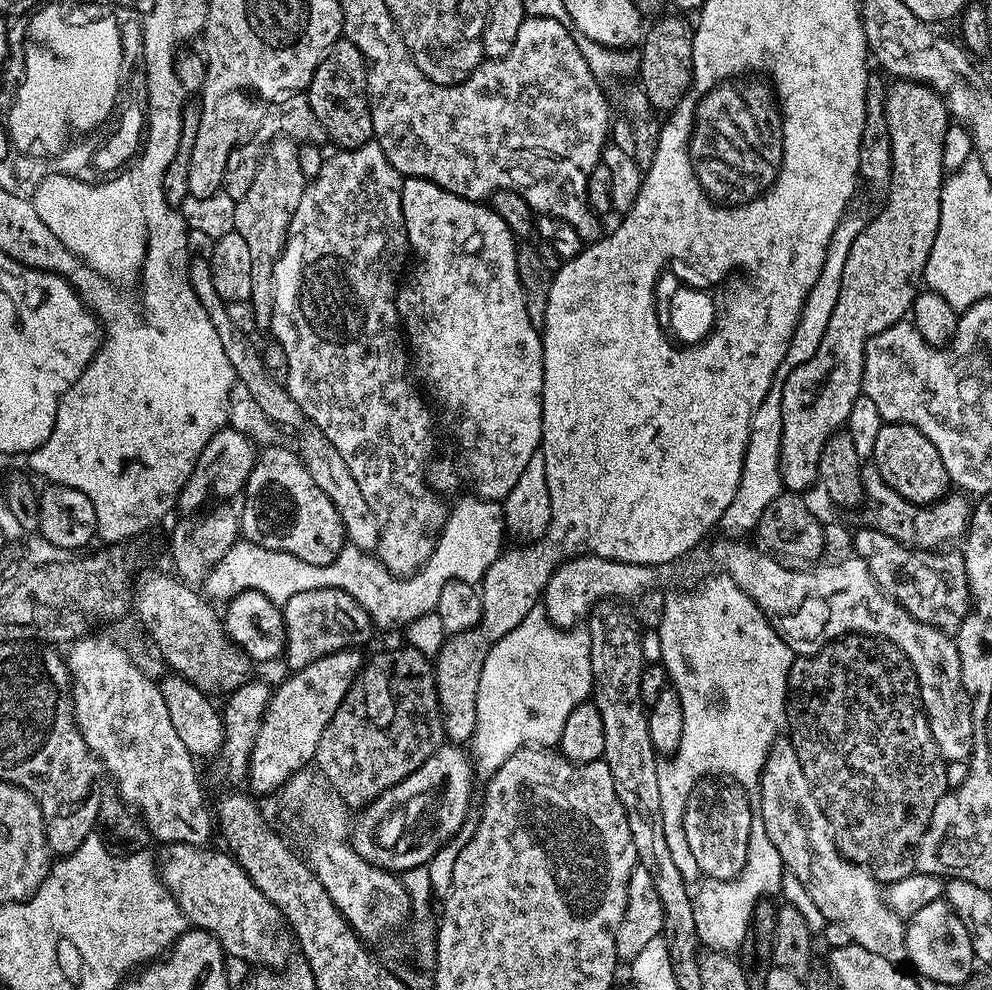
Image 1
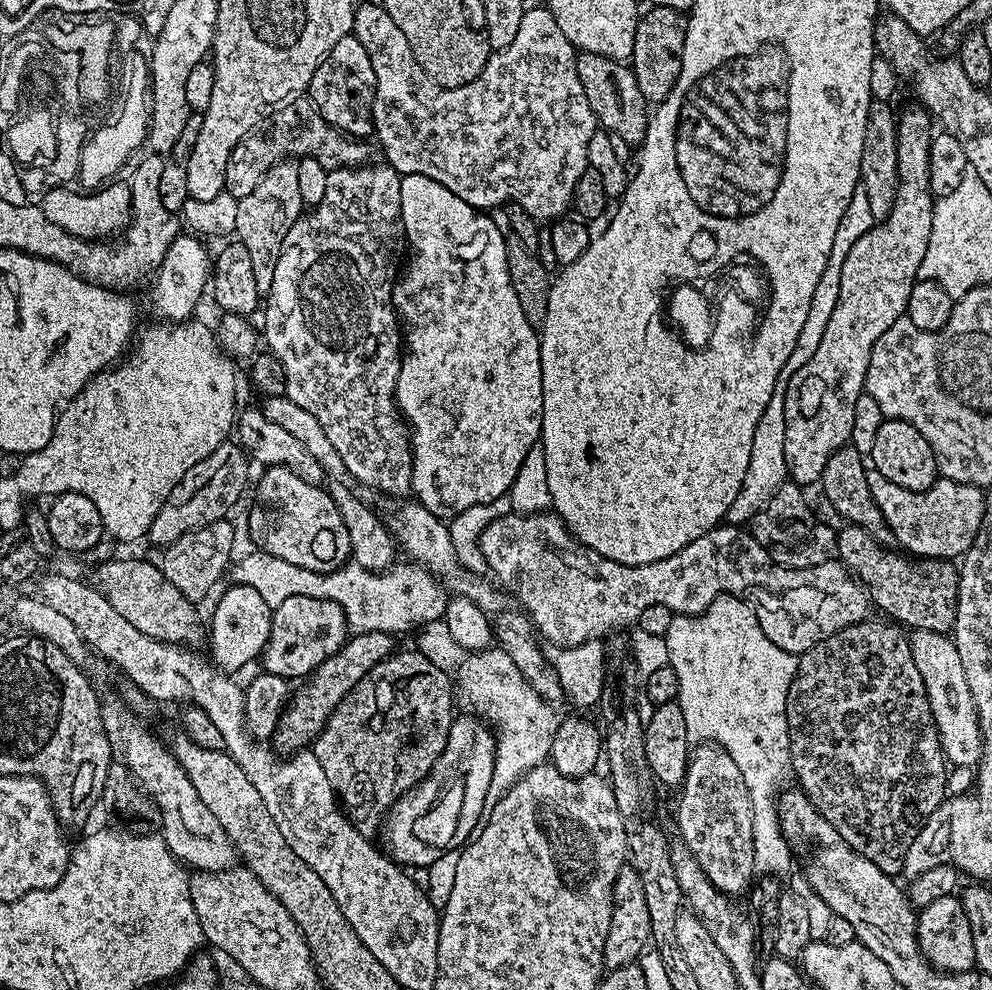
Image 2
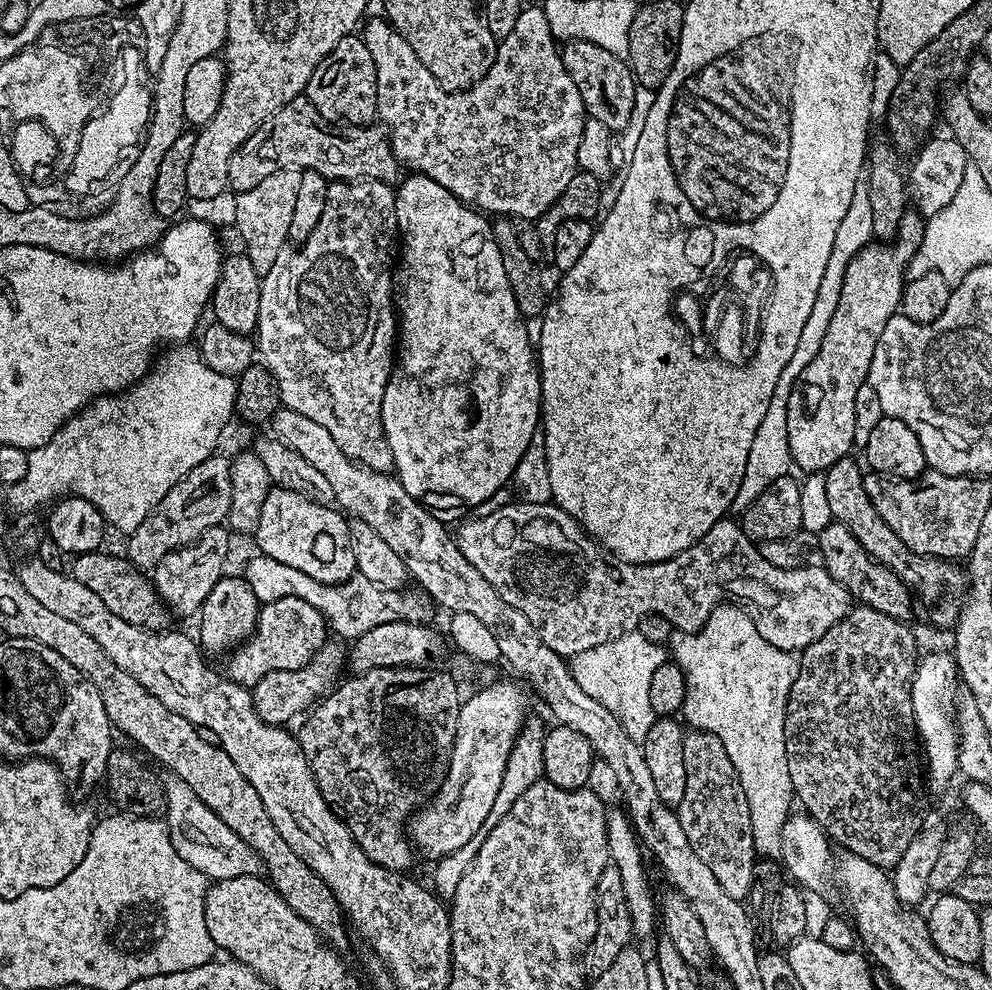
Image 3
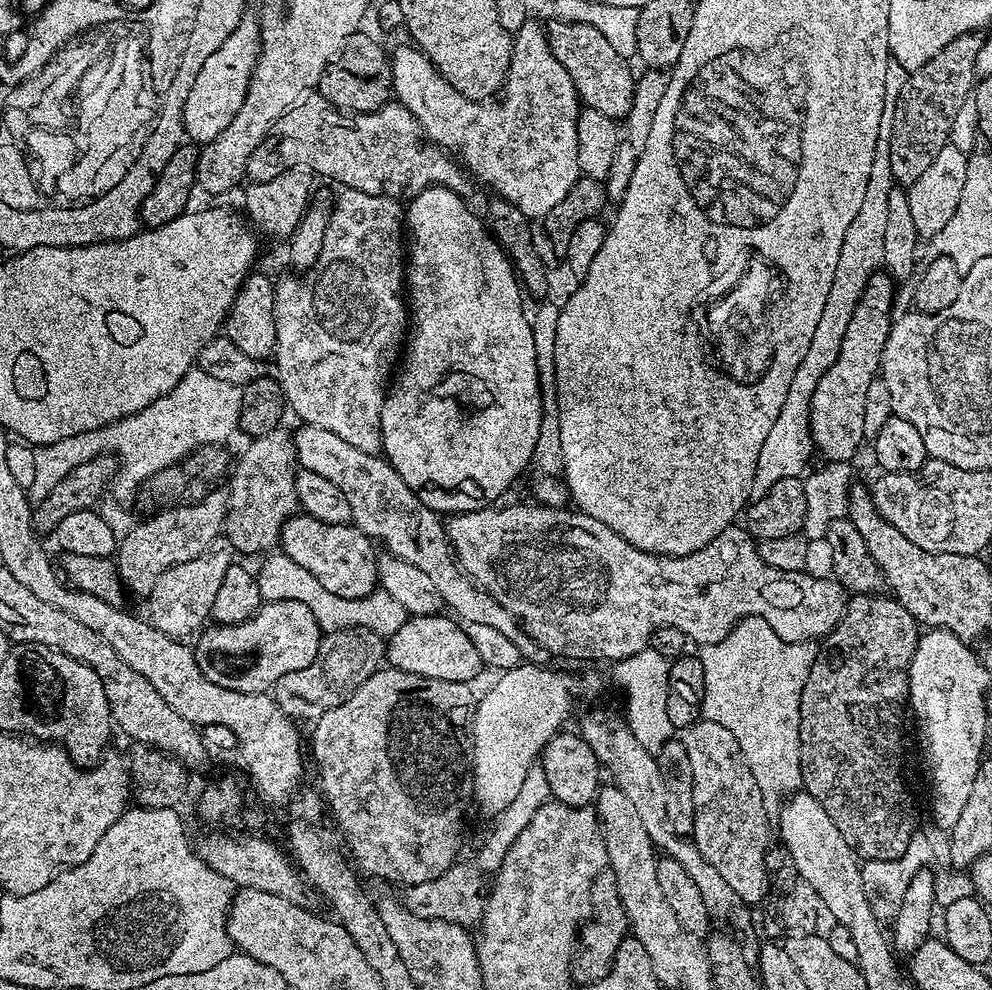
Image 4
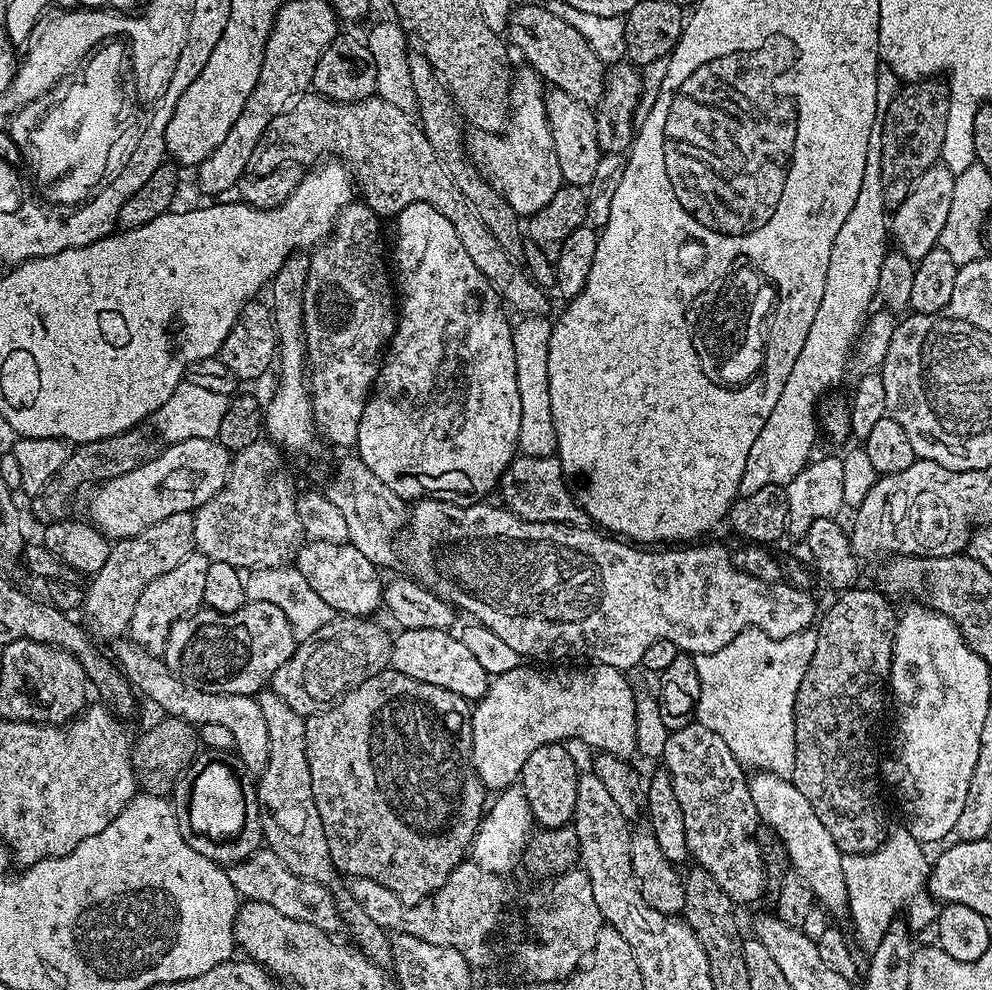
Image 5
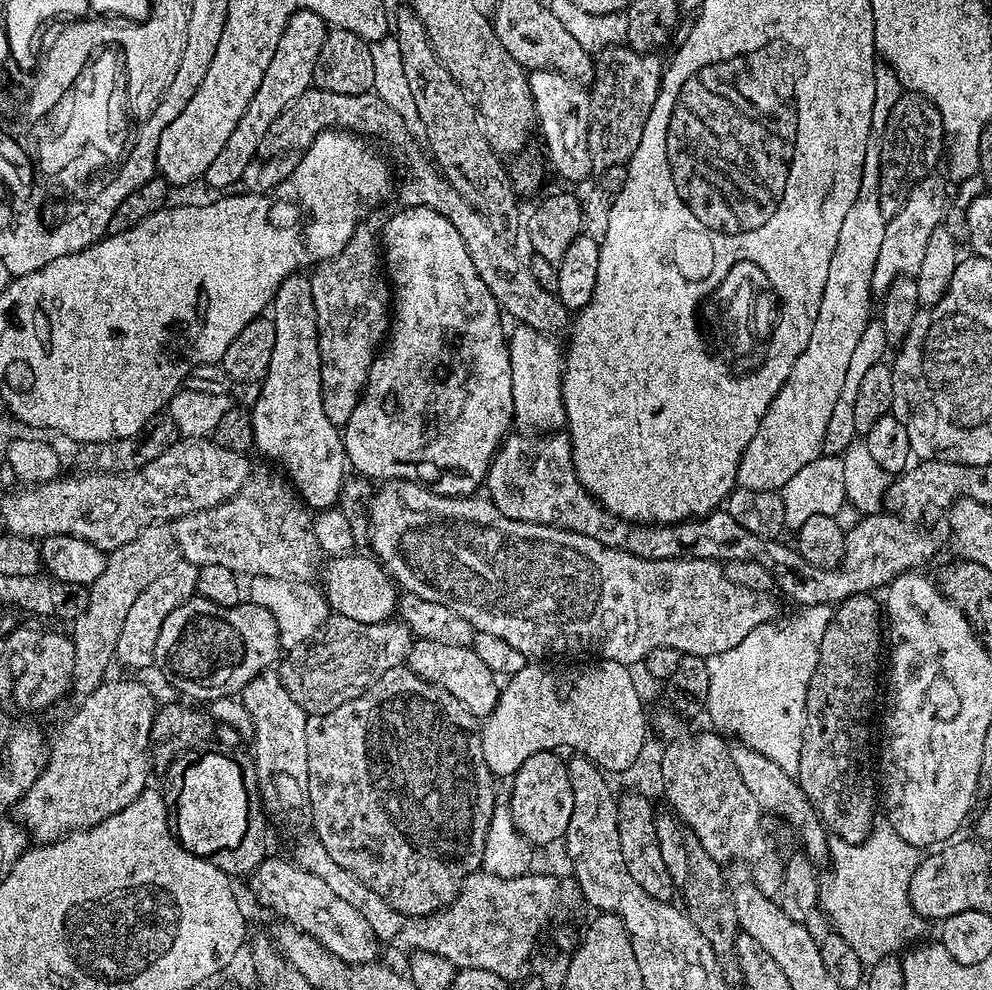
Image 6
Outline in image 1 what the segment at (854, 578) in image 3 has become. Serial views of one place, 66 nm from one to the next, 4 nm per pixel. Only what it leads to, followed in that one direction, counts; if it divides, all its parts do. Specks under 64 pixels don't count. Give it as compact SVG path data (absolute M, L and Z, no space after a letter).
M871 526L852 532L853 553L866 562L870 574L886 595L898 601L918 622L926 622L940 632L955 634L967 618L972 595L968 589L966 566L959 551L909 548Z

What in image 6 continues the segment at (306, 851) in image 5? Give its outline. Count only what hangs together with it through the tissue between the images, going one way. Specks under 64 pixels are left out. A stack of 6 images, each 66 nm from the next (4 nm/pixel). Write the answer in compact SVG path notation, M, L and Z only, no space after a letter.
M276 670L259 672L244 687L242 699L252 719L251 751L254 753L260 803L264 805L265 813L284 824L300 824L303 820L305 823L312 807L310 762L306 758L306 722L309 713L298 706L294 698L290 698L290 690L286 690Z

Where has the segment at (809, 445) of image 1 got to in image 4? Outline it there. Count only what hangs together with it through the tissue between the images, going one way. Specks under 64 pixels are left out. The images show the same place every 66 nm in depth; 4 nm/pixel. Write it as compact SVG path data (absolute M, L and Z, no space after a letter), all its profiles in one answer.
M876 274L869 275L867 279L863 281L861 290L859 295L855 300L855 304L853 305L851 312L847 316L847 323L843 326L843 335L839 338L839 347L836 348L834 352L834 359L827 365L824 372L816 380L810 391L810 397L812 397L812 401L808 404L808 420L806 416L806 428L810 433L812 431L812 438L810 434L810 440L816 443L816 448L821 452L822 455L825 456L825 461L828 462L848 462L851 461L851 456L856 452L856 439L861 439L862 429L860 426L860 410L862 406L862 401L864 399L864 392L867 390L868 385L874 382L874 377L877 375L879 366L880 366L880 355L882 354L882 350L884 349L884 343L886 342L886 338L888 337L888 329L890 327L889 320L890 315L888 316L888 311L892 308L892 287L894 287L894 282L892 278L886 274L881 274L881 276L874 276Z

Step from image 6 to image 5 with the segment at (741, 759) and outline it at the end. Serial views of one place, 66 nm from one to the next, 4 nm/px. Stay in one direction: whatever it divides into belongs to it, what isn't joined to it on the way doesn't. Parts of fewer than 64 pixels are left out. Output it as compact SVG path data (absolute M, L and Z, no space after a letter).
M755 771L748 781L756 815L783 842L791 869L809 887L817 903L831 917L845 917L849 911L846 880L842 872L844 854L818 818L809 799L792 784L789 777Z

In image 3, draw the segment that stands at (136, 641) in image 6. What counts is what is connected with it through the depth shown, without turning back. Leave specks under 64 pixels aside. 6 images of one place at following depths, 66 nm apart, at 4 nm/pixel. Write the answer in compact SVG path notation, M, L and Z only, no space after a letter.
M227 527L211 528L193 544L174 550L166 554L166 558L157 562L154 569L156 592L173 613L176 611L180 616L192 617L199 613L200 607L206 602L206 594L210 594L210 590L214 590L220 577L225 575L224 563L228 560L228 536L230 537L230 532Z

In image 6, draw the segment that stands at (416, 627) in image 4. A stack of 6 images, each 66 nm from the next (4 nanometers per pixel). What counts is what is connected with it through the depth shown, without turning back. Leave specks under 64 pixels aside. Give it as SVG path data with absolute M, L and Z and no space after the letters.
M417 639L408 651L406 666L414 674L418 674L418 678L437 684L439 688L454 694L454 698L462 702L464 709L477 718L490 715L500 697L501 685L496 673L490 670L490 666L486 666L486 662L482 662L482 658L478 658L471 646L446 646L446 642Z

